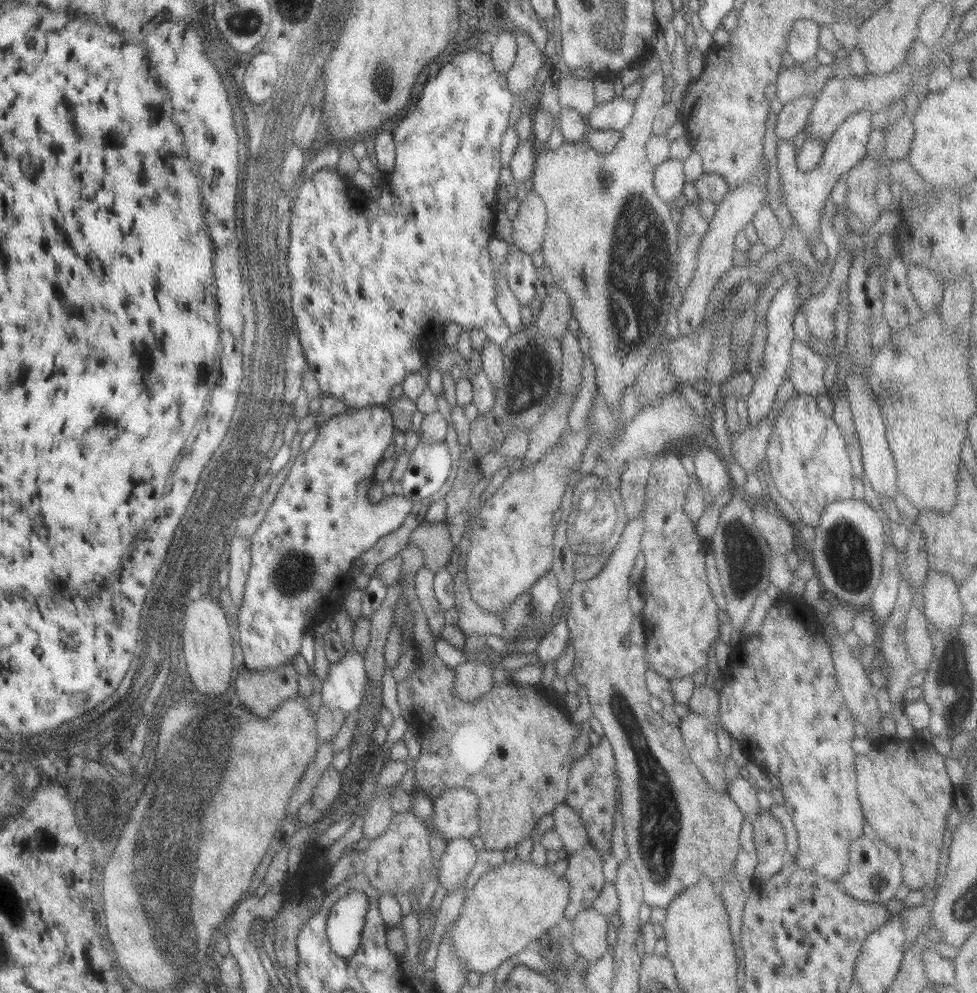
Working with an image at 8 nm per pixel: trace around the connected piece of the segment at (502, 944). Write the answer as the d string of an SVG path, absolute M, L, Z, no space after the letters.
M513 859L511 863L503 863L479 875L473 887L466 892L458 918L451 926L452 948L458 961L467 963L468 971L477 971L477 974L495 972L502 962L521 950L532 946L547 931L553 931L565 918L563 911L568 902L569 883L564 876L553 873L549 864L537 867L529 860Z

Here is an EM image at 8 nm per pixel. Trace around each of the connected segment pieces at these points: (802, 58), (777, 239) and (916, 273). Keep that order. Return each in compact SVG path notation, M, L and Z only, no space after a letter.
M806 19L793 22L787 33L786 52L797 65L807 65L807 62L816 56L820 27L816 22Z
M767 202L765 205L759 205L757 211L753 212L750 224L753 226L758 242L763 244L763 250L773 251L777 249L777 245L781 243L783 239L783 229L777 222L776 215L770 207L770 203Z
M910 265L906 273L908 289L921 312L938 311L942 297L939 278L923 265Z

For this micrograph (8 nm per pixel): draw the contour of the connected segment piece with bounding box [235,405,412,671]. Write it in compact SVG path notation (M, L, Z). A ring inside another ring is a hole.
M370 405L357 411L349 410L319 422L313 443L306 452L299 450L293 458L263 521L250 538L250 567L243 597L235 613L237 642L247 670L265 671L291 663L298 653L302 636L321 612L322 604L332 599L347 579L353 560L370 550L381 536L394 532L411 511L412 504L401 495L392 494L376 504L367 500L367 491L376 482L375 467L381 463L383 451L392 441L394 432L385 406Z

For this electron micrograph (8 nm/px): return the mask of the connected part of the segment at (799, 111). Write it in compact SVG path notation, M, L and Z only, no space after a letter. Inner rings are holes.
M799 96L793 101L782 104L781 110L777 114L775 122L775 139L776 142L787 142L801 133L805 125L805 120L811 107L813 107L813 96Z

